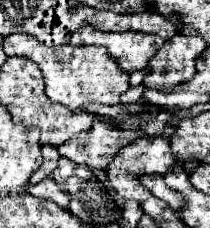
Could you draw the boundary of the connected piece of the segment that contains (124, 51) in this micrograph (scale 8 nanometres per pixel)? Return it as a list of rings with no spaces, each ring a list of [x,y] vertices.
[[[82,25],[78,31],[72,33],[70,45],[74,47],[88,47],[88,45],[102,45],[118,61],[122,71],[132,73],[148,65],[148,59],[162,47],[162,39],[158,35],[142,33],[142,31],[122,31],[122,33],[108,33],[94,29],[92,25]]]

